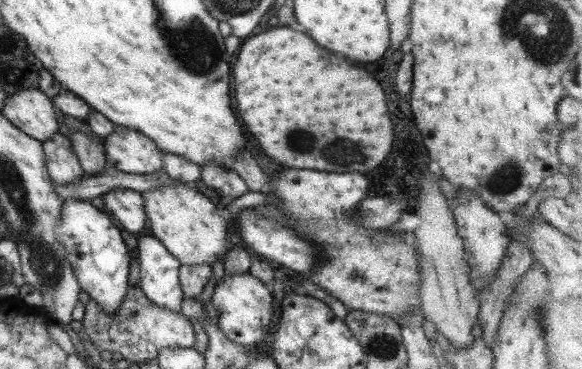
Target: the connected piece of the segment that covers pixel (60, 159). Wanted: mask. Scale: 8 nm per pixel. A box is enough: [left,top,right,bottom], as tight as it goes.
[42,132,84,184]

